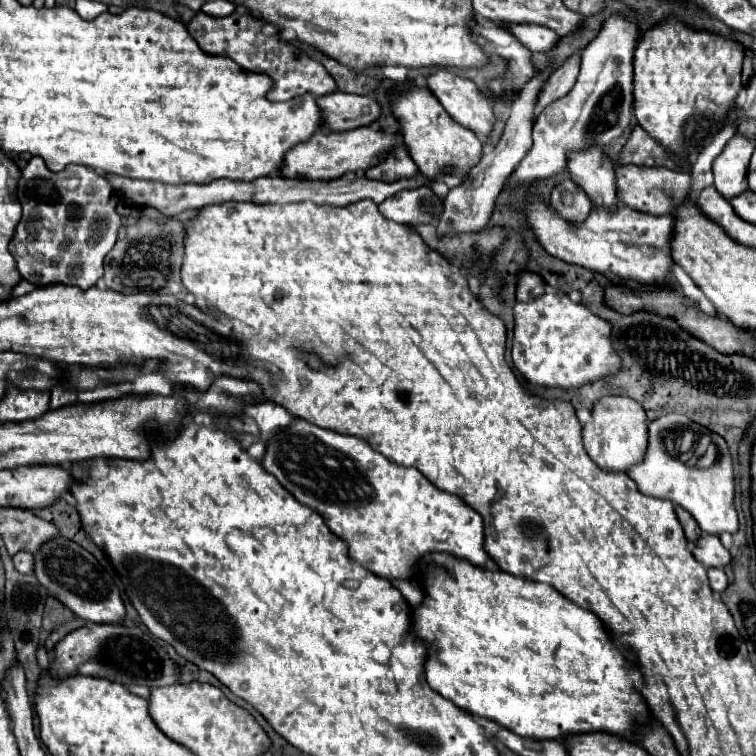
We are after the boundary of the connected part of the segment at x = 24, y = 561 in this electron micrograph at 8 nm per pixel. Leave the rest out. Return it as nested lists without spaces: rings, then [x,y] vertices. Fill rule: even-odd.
[[[17,552],[15,556],[13,556],[13,564],[15,564],[15,568],[19,570],[19,572],[23,572],[23,574],[33,574],[33,570],[35,570],[35,556],[31,554],[31,552]]]

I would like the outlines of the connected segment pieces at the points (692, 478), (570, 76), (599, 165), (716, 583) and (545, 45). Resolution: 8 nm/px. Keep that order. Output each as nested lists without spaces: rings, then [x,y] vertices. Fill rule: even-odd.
[[[667,414],[649,424],[649,448],[641,466],[633,466],[627,472],[635,482],[637,488],[655,498],[671,500],[673,504],[685,508],[699,528],[705,534],[735,534],[739,530],[739,516],[733,506],[735,500],[735,474],[733,474],[733,460],[725,438],[717,436],[717,460],[711,468],[697,468],[689,464],[689,454],[683,456],[679,444],[685,440],[687,434],[695,434],[695,424],[687,420],[683,414]]]
[[[581,50],[571,54],[571,58],[567,58],[551,74],[551,78],[547,78],[547,86],[543,86],[543,94],[539,94],[539,106],[547,106],[547,102],[553,102],[555,98],[567,94],[567,90],[571,90],[571,86],[577,80],[579,66],[581,66]]]
[[[595,146],[595,150],[585,150],[585,154],[571,154],[571,162],[567,164],[571,180],[583,188],[593,206],[611,212],[619,206],[615,166],[605,156],[601,146]]]
[[[709,568],[707,576],[709,576],[709,584],[711,584],[713,592],[723,592],[729,584],[729,580],[721,568]]]
[[[509,26],[511,34],[525,44],[531,52],[547,52],[551,50],[551,42],[555,42],[557,34],[553,30],[547,30],[545,26]]]

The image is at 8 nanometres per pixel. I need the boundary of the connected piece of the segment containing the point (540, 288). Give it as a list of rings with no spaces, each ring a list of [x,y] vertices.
[[[521,272],[519,282],[517,282],[517,300],[519,302],[529,302],[545,292],[545,280],[535,274],[535,272]]]

